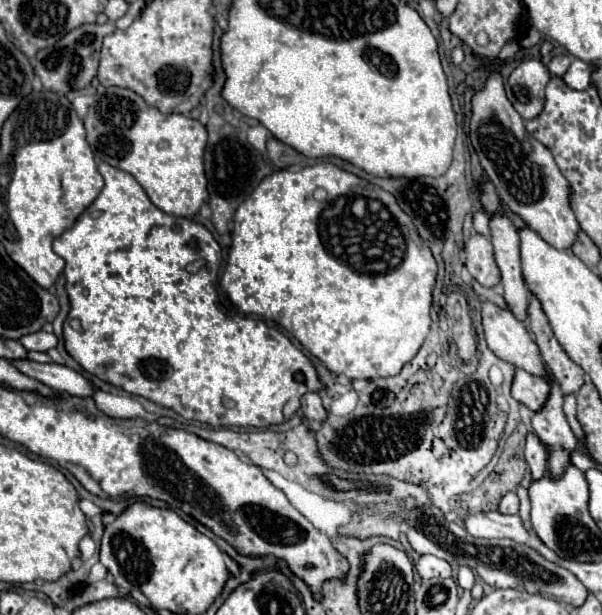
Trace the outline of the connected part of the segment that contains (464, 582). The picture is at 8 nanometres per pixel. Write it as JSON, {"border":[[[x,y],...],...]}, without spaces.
{"border":[[[460,567],[458,571],[458,585],[462,589],[472,589],[474,587],[474,573],[470,567]]]}

